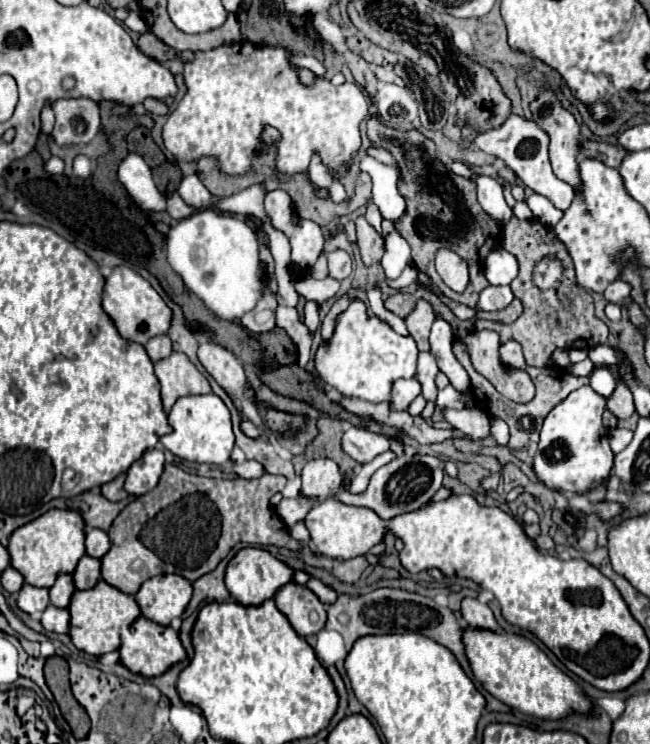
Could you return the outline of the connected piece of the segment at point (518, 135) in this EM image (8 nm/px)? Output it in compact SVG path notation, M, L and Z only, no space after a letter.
M509 116L505 120L505 124L501 124L499 128L491 128L487 132L477 134L471 140L471 144L487 154L493 154L493 156L505 160L505 164L521 178L521 182L525 186L529 186L533 192L549 198L559 210L567 210L569 202L573 202L573 198L575 198L573 188L569 184L561 182L551 170L549 156L547 156L549 136L533 120L527 120L523 116Z

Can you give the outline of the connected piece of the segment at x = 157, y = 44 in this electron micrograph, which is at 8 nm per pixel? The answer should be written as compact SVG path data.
M147 30L139 36L137 46L143 54L147 54L147 56L159 60L159 62L167 62L167 60L173 60L173 58L179 58L181 62L193 62L193 58L195 58L195 52L189 52L189 50L187 52L175 52L173 48L165 46L165 42L161 42L151 30Z

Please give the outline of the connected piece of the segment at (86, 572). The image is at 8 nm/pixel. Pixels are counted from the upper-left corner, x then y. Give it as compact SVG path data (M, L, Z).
M83 556L73 572L73 582L77 590L87 590L93 588L97 584L97 580L101 578L101 562L93 556Z

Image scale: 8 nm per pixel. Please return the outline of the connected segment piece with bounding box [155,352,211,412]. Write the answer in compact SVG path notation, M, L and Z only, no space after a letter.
M173 352L171 356L155 362L155 376L161 382L165 412L169 412L181 396L211 394L209 380L181 352Z

